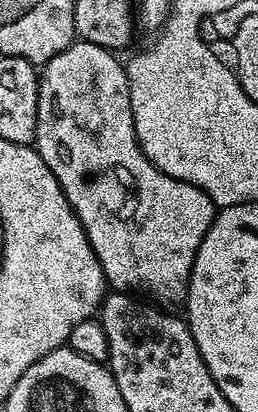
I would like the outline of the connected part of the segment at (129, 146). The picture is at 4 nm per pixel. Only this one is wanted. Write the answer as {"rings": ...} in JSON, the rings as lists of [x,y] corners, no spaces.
{"rings":[[[77,40],[62,52],[58,52],[58,56],[49,58],[47,62],[43,63],[38,74],[40,87],[38,88],[38,120],[36,121],[34,149],[42,156],[42,160],[46,160],[46,168],[50,168],[50,172],[54,172],[66,200],[78,216],[78,220],[90,240],[90,248],[94,248],[94,252],[98,256],[98,264],[104,273],[105,283],[116,292],[135,292],[137,295],[149,294],[150,297],[157,298],[161,302],[157,303],[164,308],[183,307],[188,301],[190,272],[196,259],[196,253],[210,228],[210,224],[216,219],[218,208],[210,200],[210,196],[206,196],[206,192],[202,192],[202,188],[194,188],[194,184],[186,184],[182,180],[174,180],[174,176],[166,176],[166,172],[162,172],[144,155],[138,144],[138,136],[134,132],[134,112],[130,108],[128,72],[125,63],[119,62],[116,58],[119,57],[111,50],[102,48],[98,44]]]}

